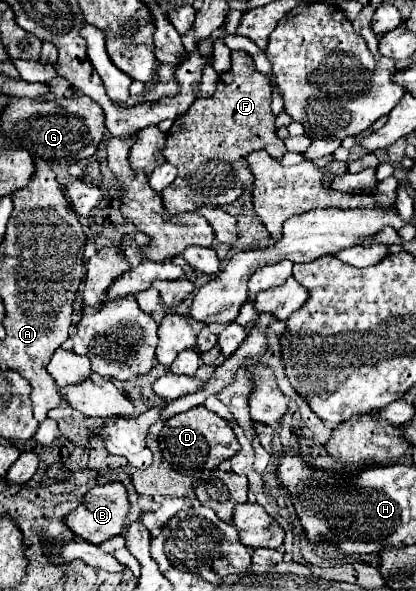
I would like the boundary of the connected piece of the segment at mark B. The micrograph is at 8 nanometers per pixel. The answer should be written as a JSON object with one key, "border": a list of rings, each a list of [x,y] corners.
{"border":[[[110,482],[104,486],[90,488],[88,494],[82,498],[80,506],[64,518],[64,524],[82,540],[86,540],[90,544],[102,544],[104,540],[114,538],[122,532],[122,528],[126,526],[128,510],[130,510],[130,502],[128,502],[126,488],[120,482]]]}

